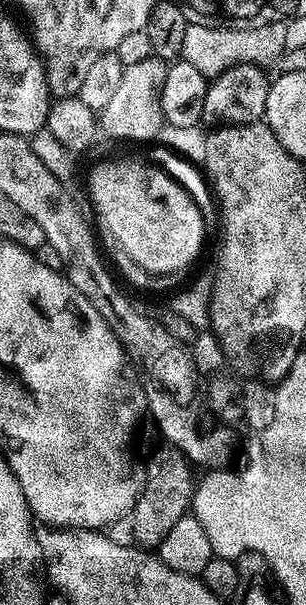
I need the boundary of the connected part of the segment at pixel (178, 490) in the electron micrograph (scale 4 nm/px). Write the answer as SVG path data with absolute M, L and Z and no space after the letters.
M163 443L160 446L160 449L152 451L151 458L147 461L143 481L141 477L139 498L135 500L135 505L129 514L131 533L135 536L133 541L139 547L159 546L161 539L169 535L173 523L177 523L177 519L188 516L191 498L195 496L197 477L196 474L191 474L193 466L187 460L187 456L172 445Z

